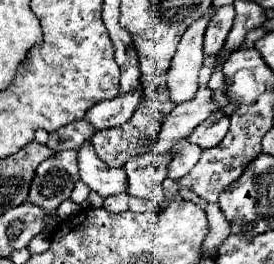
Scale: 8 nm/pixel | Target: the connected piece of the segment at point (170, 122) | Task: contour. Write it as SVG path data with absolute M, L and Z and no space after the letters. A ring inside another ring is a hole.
M199 89L195 99L187 103L179 103L169 115L165 115L161 133L157 141L153 143L153 153L169 153L173 143L179 139L187 139L189 131L197 127L197 123L203 123L213 113L211 103L211 89Z

